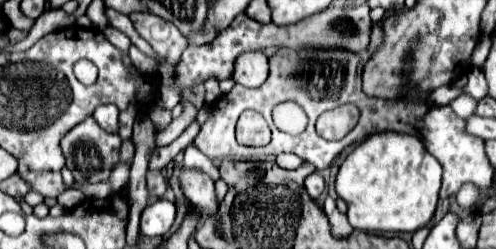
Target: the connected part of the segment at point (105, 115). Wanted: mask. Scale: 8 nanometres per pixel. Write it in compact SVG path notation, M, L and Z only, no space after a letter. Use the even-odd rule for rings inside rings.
M102 105L94 111L92 117L108 133L118 133L118 107L116 105Z

